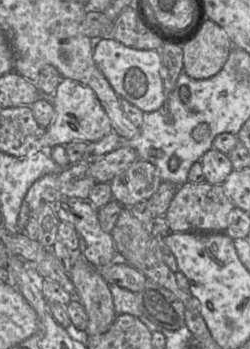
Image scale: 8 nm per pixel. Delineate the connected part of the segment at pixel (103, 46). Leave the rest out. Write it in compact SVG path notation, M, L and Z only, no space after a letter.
M101 38L94 42L93 58L112 89L144 113L159 110L165 100L161 57L157 50L138 50L127 47L113 38Z

